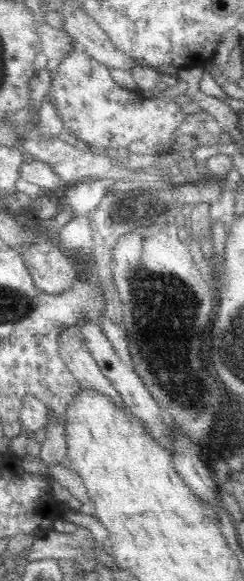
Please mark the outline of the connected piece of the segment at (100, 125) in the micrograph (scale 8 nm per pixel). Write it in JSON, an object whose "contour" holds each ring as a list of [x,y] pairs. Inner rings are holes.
{"contour":[[[78,46],[72,49],[59,65],[46,98],[62,116],[63,126],[76,136],[81,146],[86,148],[96,151],[125,148],[130,151],[130,156],[162,154],[162,150],[170,144],[181,122],[188,116],[182,111],[182,104],[174,102],[174,94],[161,90],[156,98],[146,99],[139,92],[120,87],[113,78],[112,70]]]}

